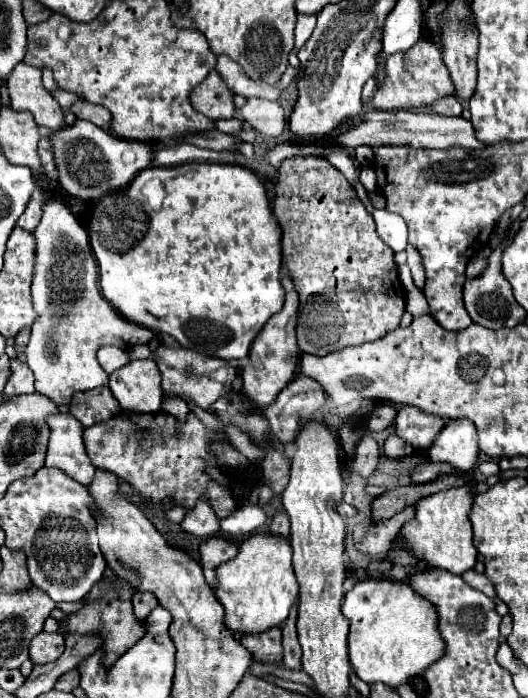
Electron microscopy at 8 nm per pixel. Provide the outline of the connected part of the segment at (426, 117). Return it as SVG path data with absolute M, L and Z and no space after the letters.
M370 111L362 115L362 123L352 127L348 133L334 137L322 138L330 143L344 145L344 147L380 147L380 145L410 145L410 147L432 147L432 149L450 149L450 147L462 147L462 149L482 149L486 143L476 139L474 127L464 117L446 117L446 115L432 115L426 111Z

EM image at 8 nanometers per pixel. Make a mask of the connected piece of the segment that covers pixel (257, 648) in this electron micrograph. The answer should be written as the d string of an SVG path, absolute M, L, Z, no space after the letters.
M272 627L262 633L242 635L240 643L244 643L244 647L252 651L256 661L260 663L282 661L282 629L280 627Z

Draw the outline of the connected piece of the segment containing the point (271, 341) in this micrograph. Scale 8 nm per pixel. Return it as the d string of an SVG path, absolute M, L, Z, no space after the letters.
M286 273L282 277L282 287L286 291L286 303L280 313L272 315L268 323L262 327L260 335L254 339L250 353L248 353L248 363L242 369L242 393L244 397L254 403L256 407L266 407L276 401L278 393L294 379L298 361L300 361L300 349L296 345L296 319L298 319L298 293L292 285L292 277Z

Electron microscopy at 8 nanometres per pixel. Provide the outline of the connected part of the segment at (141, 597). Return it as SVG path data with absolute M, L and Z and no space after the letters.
M136 593L132 597L132 605L134 605L134 615L138 621L146 619L150 615L150 611L158 605L158 599L154 595L148 595L148 593Z

